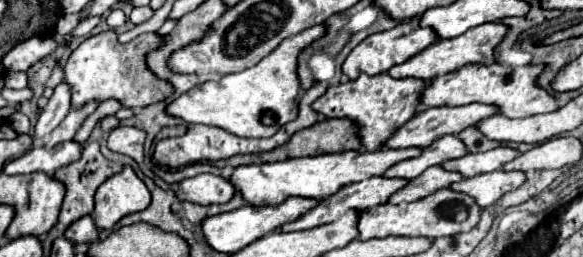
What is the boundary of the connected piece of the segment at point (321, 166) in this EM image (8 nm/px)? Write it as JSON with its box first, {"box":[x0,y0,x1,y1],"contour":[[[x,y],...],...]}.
{"box":[229,148,421,206],"contour":[[[379,148],[377,152],[339,152],[339,154],[325,154],[325,156],[311,156],[311,158],[293,158],[273,164],[251,164],[251,166],[237,166],[229,178],[229,182],[239,188],[243,200],[251,206],[263,206],[263,204],[281,204],[289,196],[301,196],[301,198],[315,198],[323,200],[333,196],[339,188],[367,180],[371,176],[383,176],[387,168],[391,168],[397,162],[417,158],[421,154],[419,148],[403,148],[403,150],[391,150],[391,148]]]}

